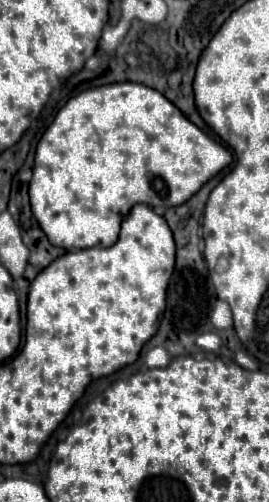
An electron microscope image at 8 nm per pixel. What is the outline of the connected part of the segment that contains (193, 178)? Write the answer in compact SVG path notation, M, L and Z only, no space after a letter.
M112 83L112 85L104 85L104 87L94 87L88 89L76 97L72 97L56 115L56 119L52 121L52 125L46 129L46 133L42 135L38 147L36 147L36 161L34 161L34 175L30 181L30 203L32 203L32 213L36 217L36 221L40 223L42 231L46 233L46 237L50 239L52 245L62 247L62 249L88 249L88 247L110 247L114 245L114 241L118 239L118 229L122 225L122 221L126 219L126 213L136 205L136 203L144 203L150 207L178 207L182 203L186 203L206 181L210 181L214 175L218 175L222 169L226 169L232 163L232 153L216 143L214 139L210 139L204 131L200 131L192 121L188 121L180 109L170 103L166 97L162 97L162 93L158 93L156 89L150 89L142 83Z

